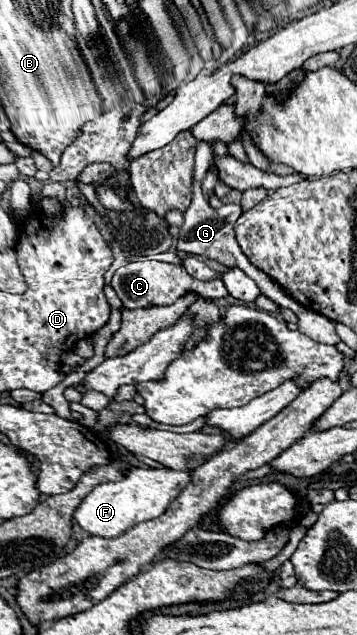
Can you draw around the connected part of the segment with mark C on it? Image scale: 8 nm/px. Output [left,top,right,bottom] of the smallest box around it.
[112,260,228,310]

